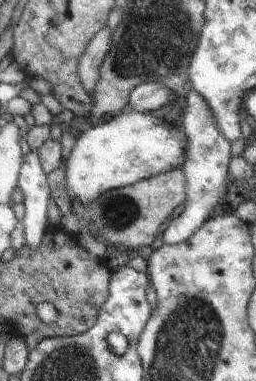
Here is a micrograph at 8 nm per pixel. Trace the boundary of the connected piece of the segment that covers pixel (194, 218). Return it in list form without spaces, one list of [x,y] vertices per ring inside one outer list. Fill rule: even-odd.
[[[189,89],[185,97],[186,108],[183,111],[183,131],[188,139],[188,149],[184,153],[183,171],[187,181],[187,203],[178,217],[165,224],[163,241],[165,244],[178,244],[193,235],[205,220],[209,219],[213,208],[225,200],[231,190],[228,165],[231,157],[231,142],[228,142],[217,127],[214,115],[196,91]]]

